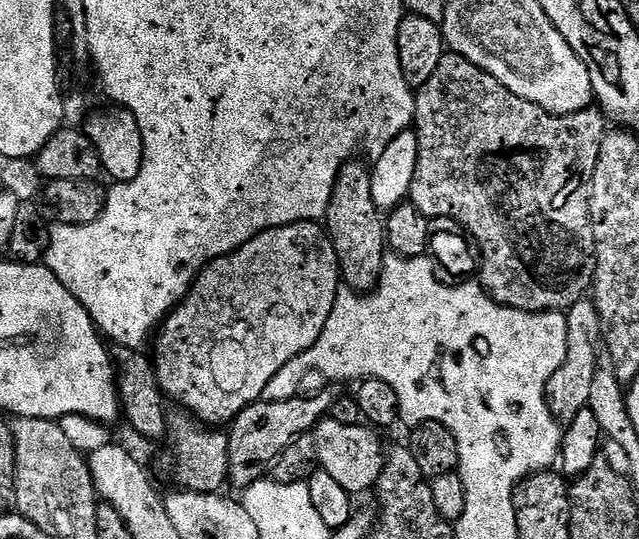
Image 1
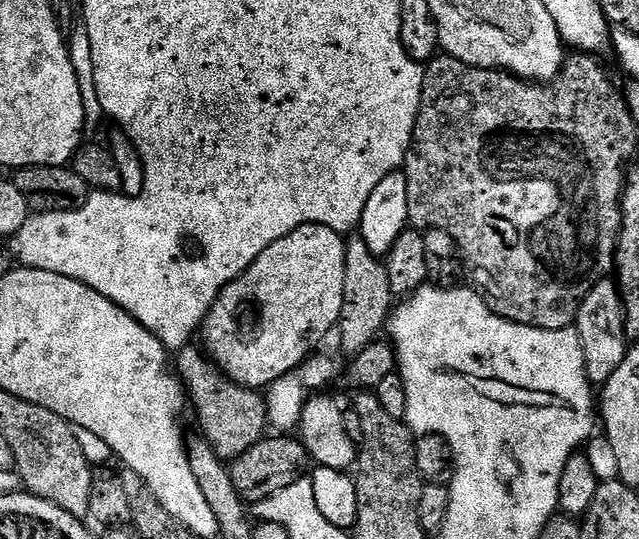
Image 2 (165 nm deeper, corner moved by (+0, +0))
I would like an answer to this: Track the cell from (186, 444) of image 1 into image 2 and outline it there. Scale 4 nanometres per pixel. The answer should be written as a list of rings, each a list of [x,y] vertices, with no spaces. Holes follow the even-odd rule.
[[[191,344],[179,349],[174,358],[174,370],[190,397],[191,407],[192,404],[196,407],[201,435],[210,442],[221,460],[237,460],[265,437],[269,425],[265,397],[259,391],[242,387],[229,379],[199,345]]]

